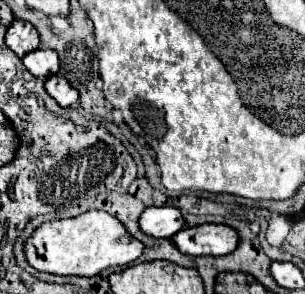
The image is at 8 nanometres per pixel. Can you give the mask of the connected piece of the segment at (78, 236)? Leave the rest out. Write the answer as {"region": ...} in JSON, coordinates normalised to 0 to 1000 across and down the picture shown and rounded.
{"region":[[[282,718],[236,745],[157,752],[131,765],[79,827],[85,881],[111,915],[262,942],[308,942],[354,908],[439,895],[472,861],[472,847],[479,833],[420,799],[413,772],[348,718]]]}

